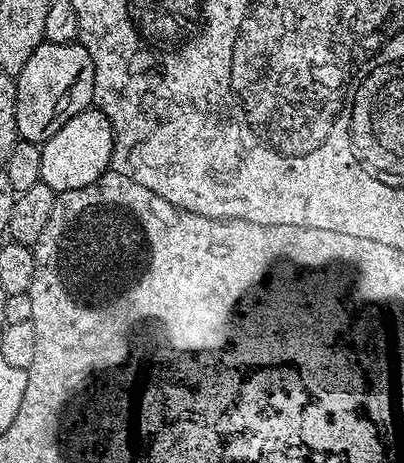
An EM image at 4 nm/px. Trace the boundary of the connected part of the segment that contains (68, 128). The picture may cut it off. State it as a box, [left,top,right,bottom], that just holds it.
[40,106,112,193]

